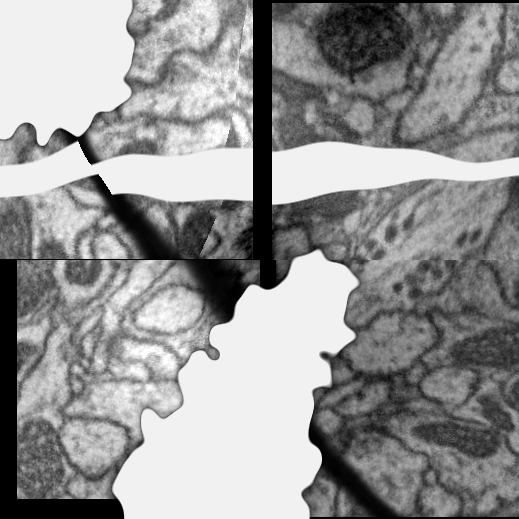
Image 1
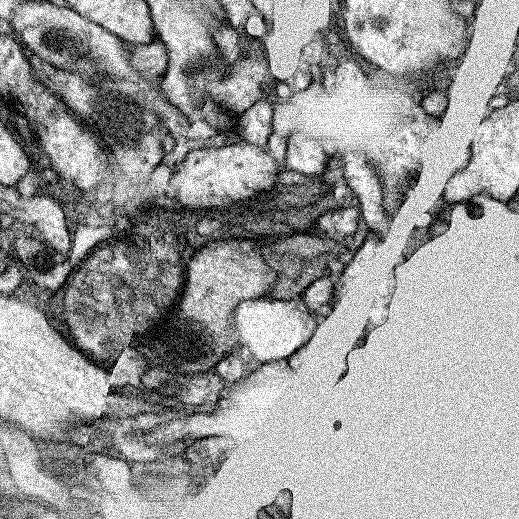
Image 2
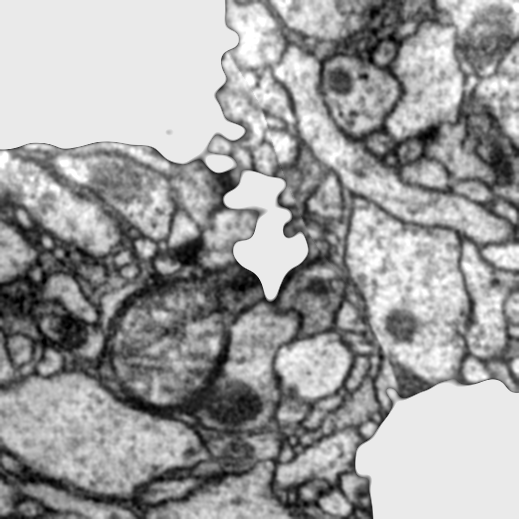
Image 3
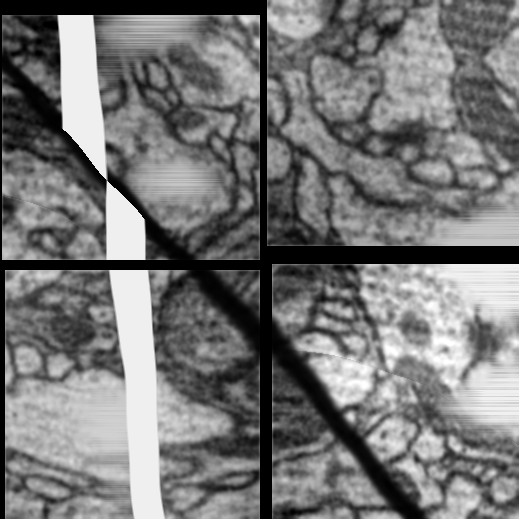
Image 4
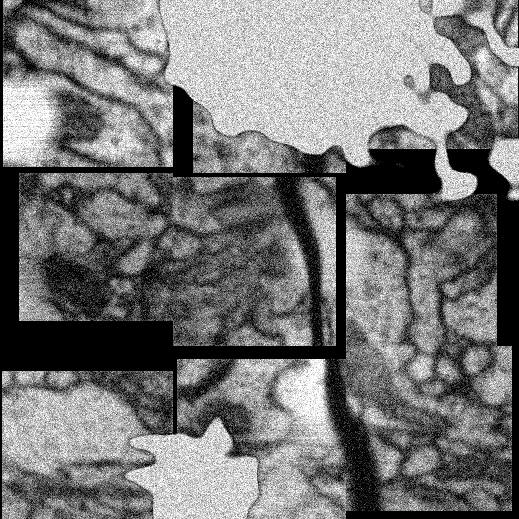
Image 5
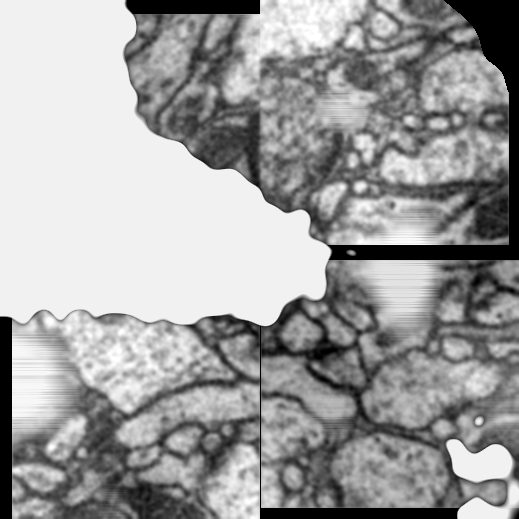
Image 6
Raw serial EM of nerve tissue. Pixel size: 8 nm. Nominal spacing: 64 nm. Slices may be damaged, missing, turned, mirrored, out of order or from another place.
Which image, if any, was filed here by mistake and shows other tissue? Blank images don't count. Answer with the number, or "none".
1

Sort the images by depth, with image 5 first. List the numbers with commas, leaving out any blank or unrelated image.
5, 4, 6, 3, 2

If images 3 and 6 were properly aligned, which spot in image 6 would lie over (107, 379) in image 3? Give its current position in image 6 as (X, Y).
(299, 63)

